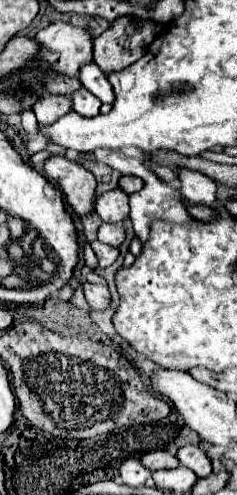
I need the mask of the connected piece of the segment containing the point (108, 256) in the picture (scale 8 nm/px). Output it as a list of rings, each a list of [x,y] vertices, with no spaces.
[[[93,241],[93,243],[91,243],[91,247],[93,247],[95,255],[97,255],[99,269],[105,269],[105,267],[109,267],[109,265],[111,265],[111,263],[117,259],[117,255],[119,255],[119,249],[115,249],[115,247],[109,247],[109,245],[101,243],[101,241]]]

